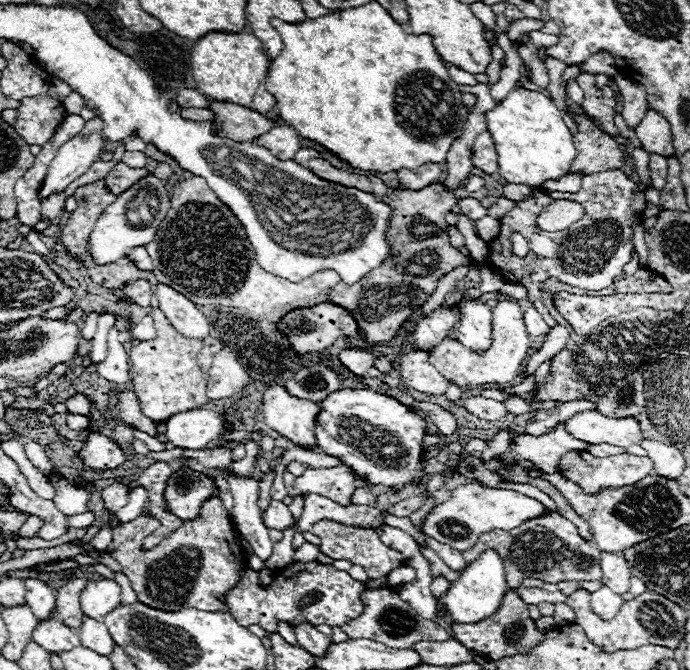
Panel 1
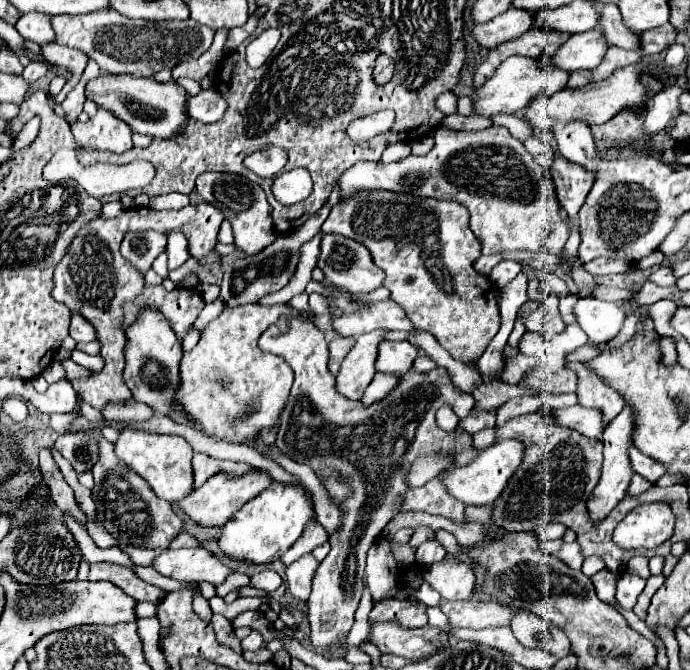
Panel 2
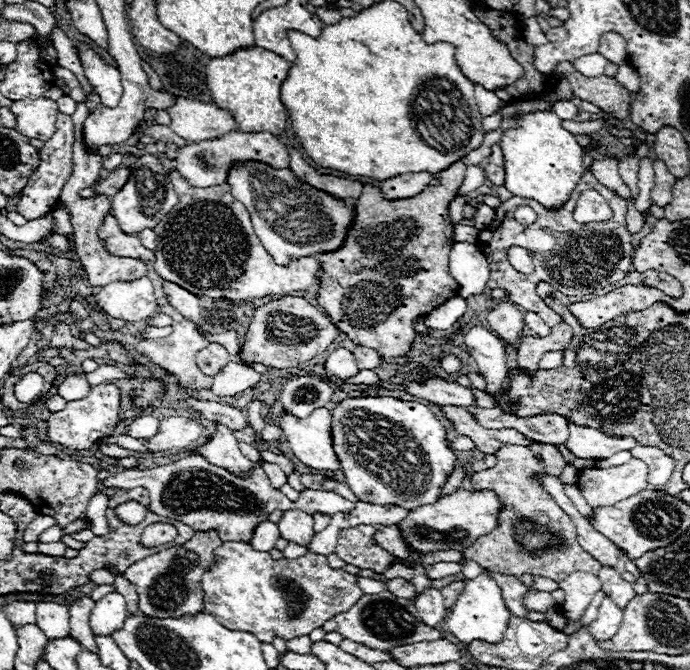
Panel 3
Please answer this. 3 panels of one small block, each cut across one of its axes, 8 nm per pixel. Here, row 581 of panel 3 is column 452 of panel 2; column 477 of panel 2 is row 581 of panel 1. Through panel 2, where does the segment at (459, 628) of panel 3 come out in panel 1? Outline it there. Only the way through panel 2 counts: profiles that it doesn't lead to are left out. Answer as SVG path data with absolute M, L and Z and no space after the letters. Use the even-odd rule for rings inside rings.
M486 550L478 560L470 562L456 582L452 582L452 588L442 598L442 604L448 608L454 622L482 622L482 618L490 618L494 612L498 612L498 606L506 594L506 574L504 564L500 556L494 550Z

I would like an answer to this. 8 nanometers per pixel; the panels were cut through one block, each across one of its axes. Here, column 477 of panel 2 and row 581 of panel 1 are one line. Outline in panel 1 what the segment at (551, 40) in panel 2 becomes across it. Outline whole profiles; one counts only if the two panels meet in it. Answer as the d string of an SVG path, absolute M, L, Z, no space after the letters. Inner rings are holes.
M74 578L56 592L58 620L66 622L66 626L70 626L72 630L78 630L82 626L84 612L80 608L80 594L84 588L86 588L86 580Z

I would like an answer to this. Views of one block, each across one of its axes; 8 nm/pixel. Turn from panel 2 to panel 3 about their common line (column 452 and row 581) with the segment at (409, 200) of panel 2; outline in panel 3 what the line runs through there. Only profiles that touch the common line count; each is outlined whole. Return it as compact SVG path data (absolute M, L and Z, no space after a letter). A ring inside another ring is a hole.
M224 542L216 550L218 562L202 576L204 590L204 610L214 614L222 626L228 630L250 630L262 642L272 642L276 636L290 640L296 636L310 634L314 628L320 628L326 620L350 610L358 598L364 594L358 586L358 576L344 572L342 568L330 568L326 556L306 554L296 560L272 560L268 552L256 552L244 542Z

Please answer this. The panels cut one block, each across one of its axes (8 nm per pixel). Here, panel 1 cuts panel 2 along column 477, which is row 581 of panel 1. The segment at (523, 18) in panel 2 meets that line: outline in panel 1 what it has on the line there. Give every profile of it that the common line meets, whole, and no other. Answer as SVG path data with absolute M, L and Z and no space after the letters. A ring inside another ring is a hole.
M26 580L26 604L30 606L30 610L34 610L36 618L42 622L46 618L50 618L52 610L56 608L56 598L50 586L46 586L40 580Z

